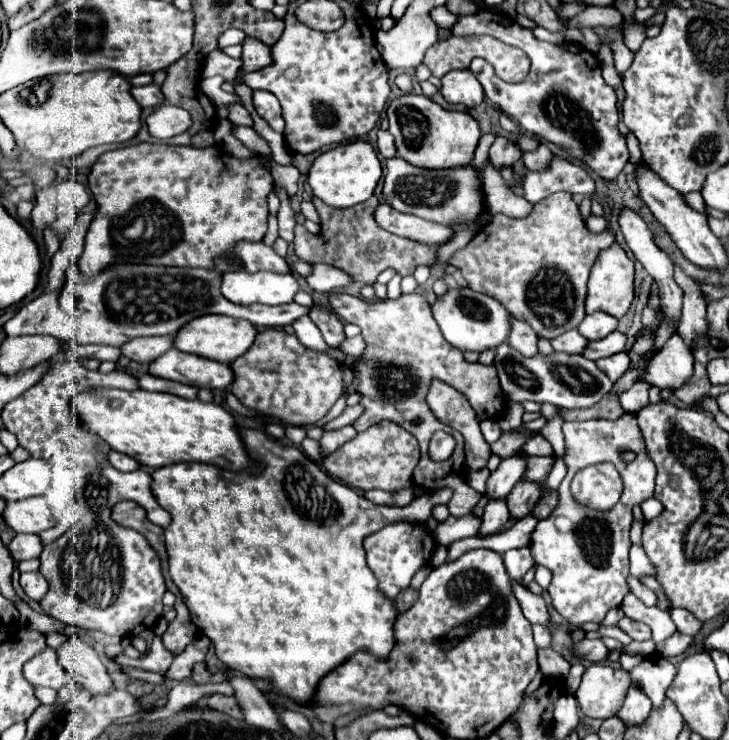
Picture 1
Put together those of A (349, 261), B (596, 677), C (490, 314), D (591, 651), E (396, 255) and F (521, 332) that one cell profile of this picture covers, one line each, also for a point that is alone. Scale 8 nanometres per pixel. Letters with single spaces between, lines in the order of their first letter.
A E
B
C
D
F

